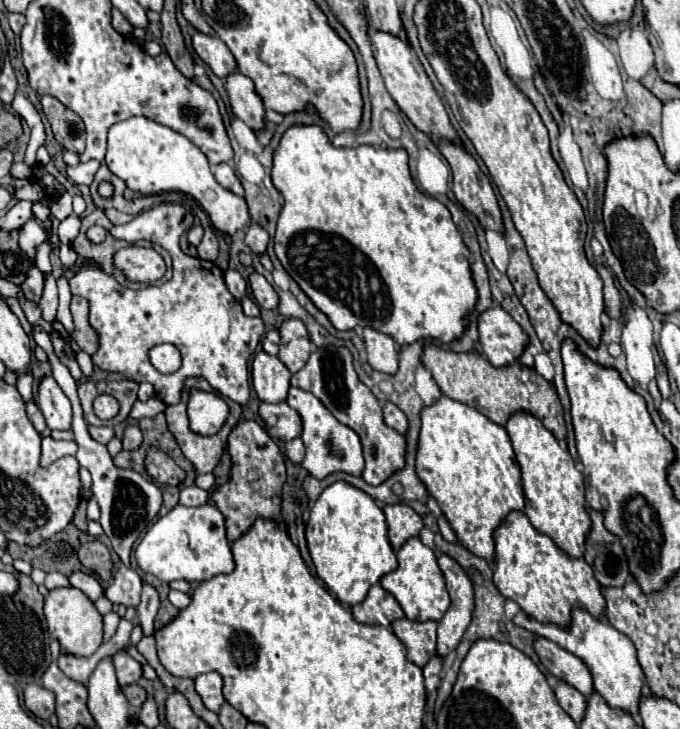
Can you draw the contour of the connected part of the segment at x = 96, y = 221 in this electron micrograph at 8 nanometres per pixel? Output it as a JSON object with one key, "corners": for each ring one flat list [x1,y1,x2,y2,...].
{"corners":[[95,209,91,215,87,215,87,217,83,219,83,225,81,225,79,235,85,237,85,229,91,227,91,225,107,225,107,217,105,217,105,213,103,213,101,209]]}

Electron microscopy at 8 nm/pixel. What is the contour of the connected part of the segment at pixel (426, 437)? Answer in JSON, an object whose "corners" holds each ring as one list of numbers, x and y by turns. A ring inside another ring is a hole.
{"corners":[[443,395,435,405,421,411,417,475,439,503,461,545,493,563,497,527,511,511,525,511,521,469,505,427]]}

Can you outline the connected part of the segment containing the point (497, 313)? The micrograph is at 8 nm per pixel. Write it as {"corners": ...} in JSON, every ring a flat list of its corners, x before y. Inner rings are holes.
{"corners":[[495,305,479,315,479,343,493,367,505,367,505,363,521,357,529,337,503,307]]}

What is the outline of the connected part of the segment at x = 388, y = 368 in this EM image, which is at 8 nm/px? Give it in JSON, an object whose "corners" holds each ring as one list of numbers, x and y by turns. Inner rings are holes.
{"corners":[[371,327,363,329,363,341,365,341,365,349,367,349,371,367,375,371,395,375,397,373,397,345,395,345,395,341,389,335,379,333]]}

